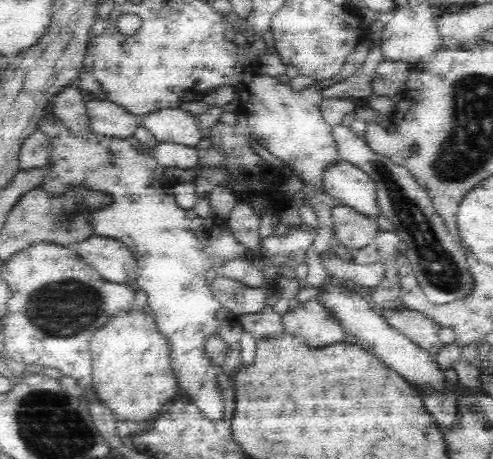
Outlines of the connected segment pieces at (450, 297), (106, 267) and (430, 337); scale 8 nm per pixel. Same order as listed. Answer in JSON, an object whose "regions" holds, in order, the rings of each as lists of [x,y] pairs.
{"regions":[[[[336,126],[331,134],[340,158],[357,164],[376,185],[377,206],[401,237],[402,255],[406,257],[411,273],[421,286],[426,303],[442,306],[468,300],[476,290],[476,277],[468,263],[468,255],[458,246],[457,238],[434,208],[426,187],[418,183],[404,166],[393,164],[370,149],[362,135],[356,134],[351,126]]],[[[93,235],[74,247],[80,258],[106,282],[130,285],[137,280],[136,257],[122,242]]],[[[410,308],[399,311],[383,309],[380,315],[390,325],[390,328],[405,336],[411,344],[434,358],[438,358],[440,352],[446,348],[446,344],[440,340],[438,335],[441,326],[422,311]]]]}

